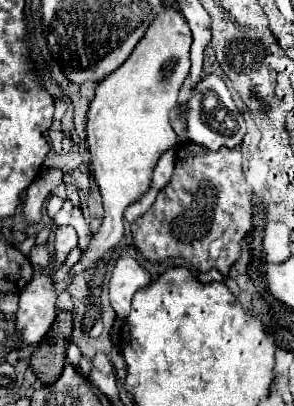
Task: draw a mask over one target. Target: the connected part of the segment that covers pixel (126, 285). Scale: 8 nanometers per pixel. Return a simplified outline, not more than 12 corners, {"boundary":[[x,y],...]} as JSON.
{"boundary":[[123,256],[109,280],[109,302],[119,320],[137,290],[151,284],[141,264]]}

